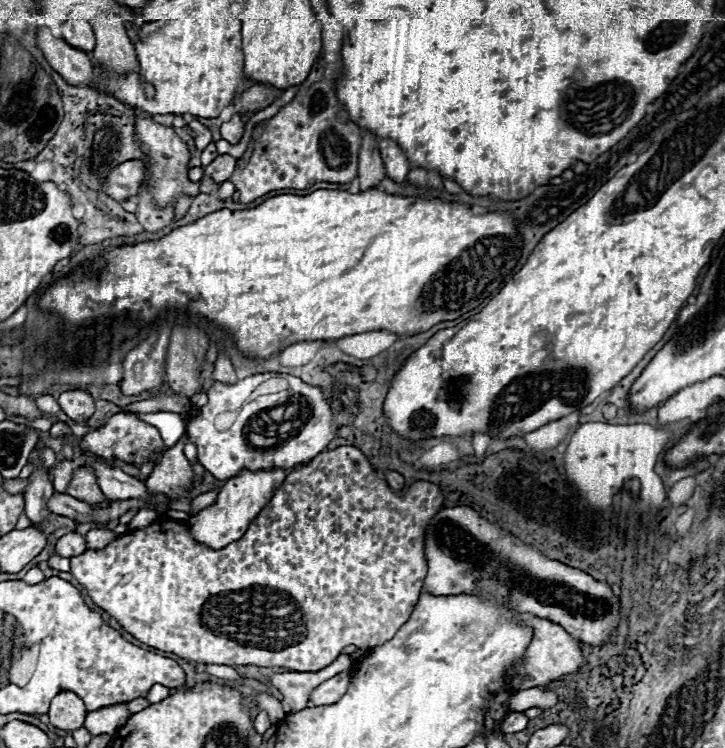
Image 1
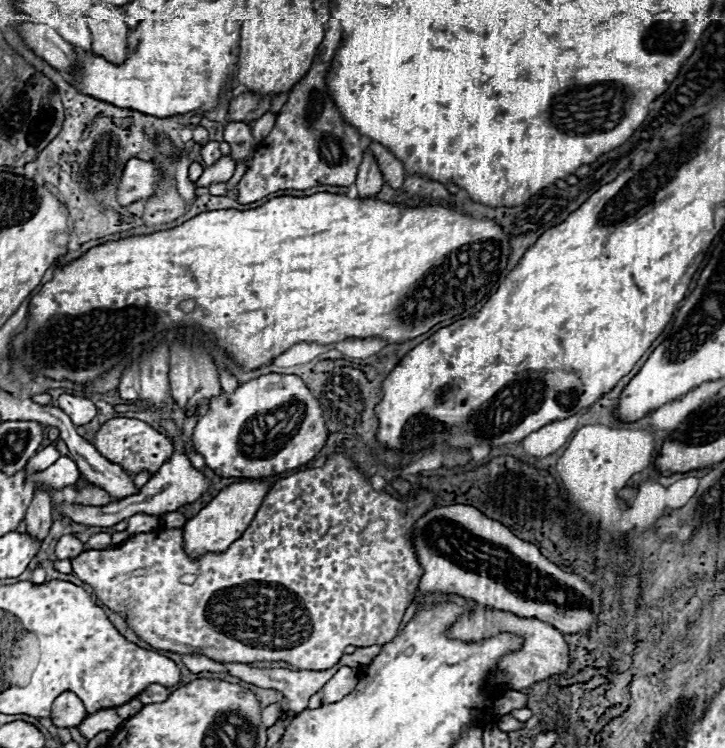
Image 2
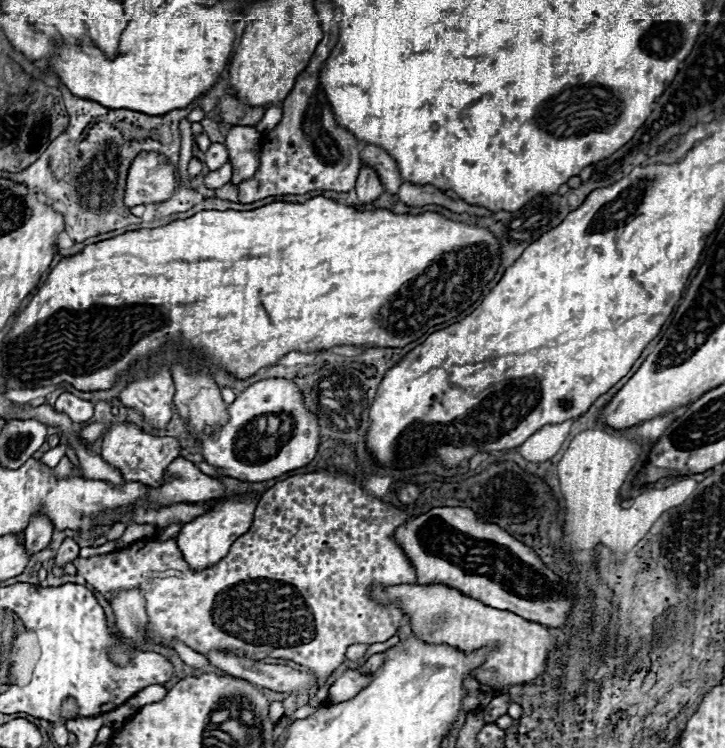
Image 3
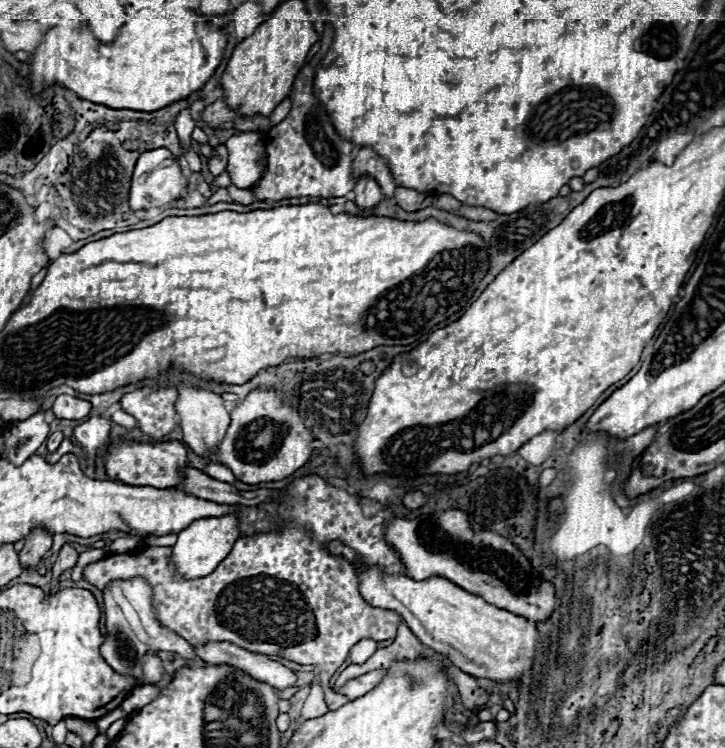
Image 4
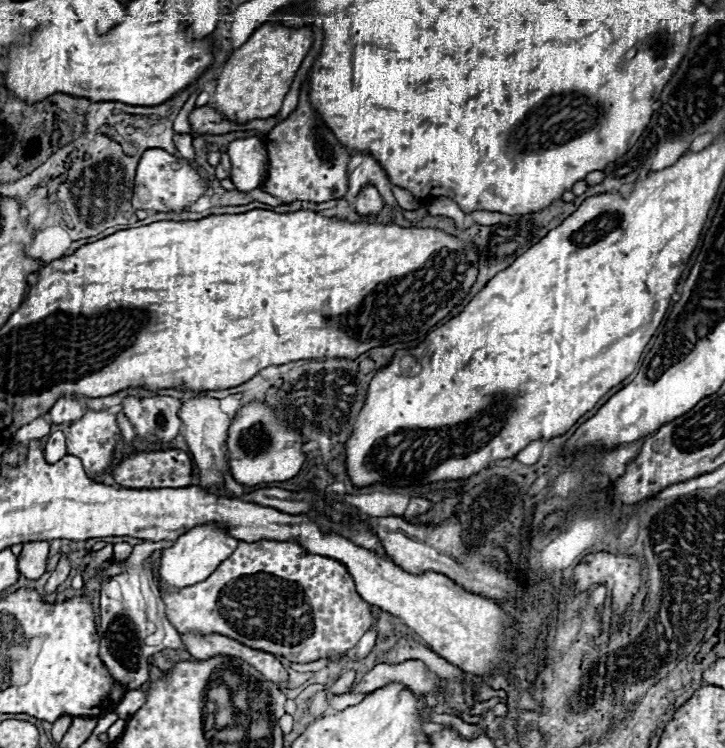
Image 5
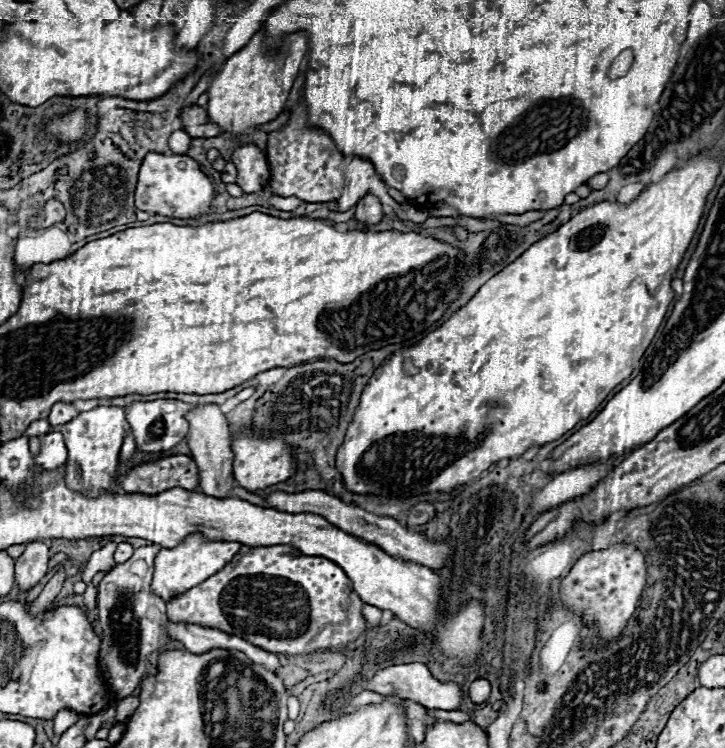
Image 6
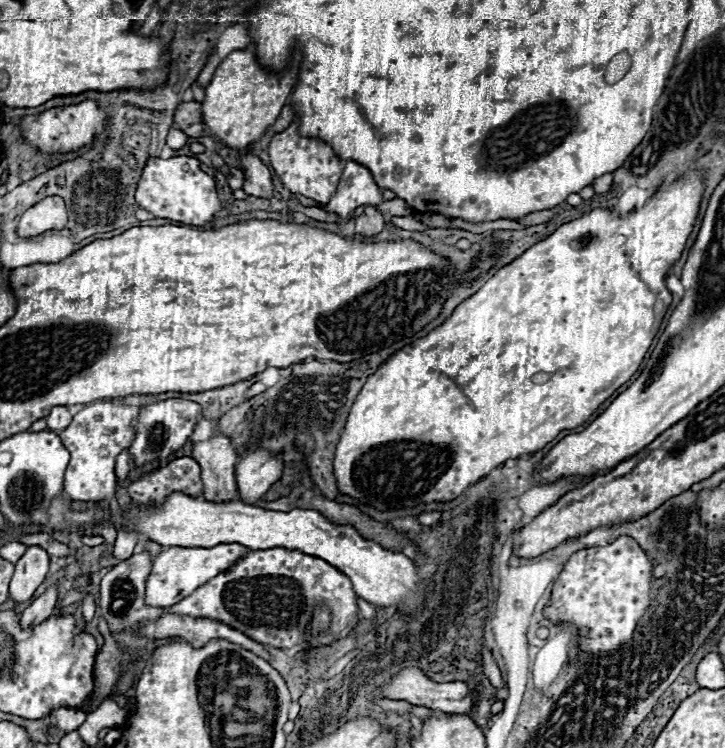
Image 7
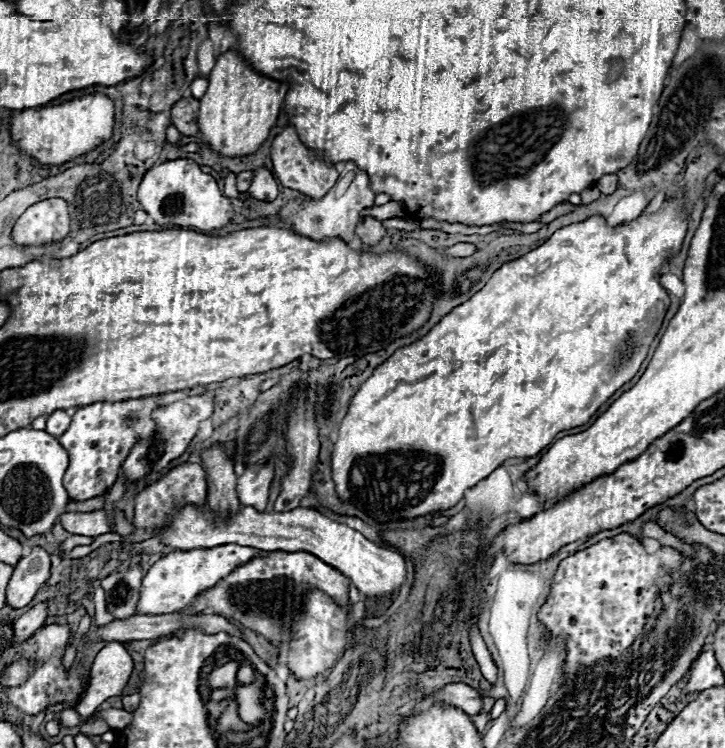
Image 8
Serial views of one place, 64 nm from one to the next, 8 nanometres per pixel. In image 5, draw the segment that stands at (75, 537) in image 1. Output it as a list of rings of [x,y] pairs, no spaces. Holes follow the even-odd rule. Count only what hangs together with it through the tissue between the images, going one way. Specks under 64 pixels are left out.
[[[64,556],[60,562],[58,562],[58,566],[56,566],[56,570],[52,572],[52,576],[50,576],[50,580],[46,582],[46,588],[44,588],[44,592],[46,594],[52,594],[52,592],[56,592],[56,588],[68,578],[68,574],[70,574],[70,562],[68,562],[68,558]]]

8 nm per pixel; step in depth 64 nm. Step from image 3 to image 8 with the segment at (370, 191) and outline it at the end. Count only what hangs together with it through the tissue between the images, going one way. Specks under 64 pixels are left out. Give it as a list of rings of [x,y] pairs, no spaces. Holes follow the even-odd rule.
[[[362,218],[356,226],[356,234],[358,238],[364,242],[364,246],[368,248],[374,248],[386,234],[386,230],[382,228],[382,222],[380,220],[374,220],[374,218]]]

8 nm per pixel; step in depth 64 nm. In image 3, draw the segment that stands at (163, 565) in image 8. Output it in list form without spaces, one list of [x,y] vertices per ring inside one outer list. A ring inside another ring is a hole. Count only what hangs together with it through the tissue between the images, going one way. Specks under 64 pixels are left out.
[[[258,496],[244,498],[244,500],[232,500],[232,502],[216,502],[214,510],[184,524],[176,538],[176,544],[178,544],[178,550],[184,558],[184,562],[188,564],[188,568],[194,572],[200,572],[200,570],[206,570],[206,568],[218,564],[228,554],[232,542],[250,528],[256,502],[258,502]]]

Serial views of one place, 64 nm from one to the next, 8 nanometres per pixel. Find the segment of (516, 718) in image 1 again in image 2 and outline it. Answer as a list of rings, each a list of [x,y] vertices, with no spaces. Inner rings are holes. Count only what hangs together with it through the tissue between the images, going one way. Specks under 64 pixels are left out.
[[[506,714],[506,716],[502,716],[502,718],[498,720],[498,728],[500,728],[502,732],[512,732],[512,730],[518,730],[520,726],[522,726],[522,722],[516,720],[516,718],[512,718],[510,714]]]

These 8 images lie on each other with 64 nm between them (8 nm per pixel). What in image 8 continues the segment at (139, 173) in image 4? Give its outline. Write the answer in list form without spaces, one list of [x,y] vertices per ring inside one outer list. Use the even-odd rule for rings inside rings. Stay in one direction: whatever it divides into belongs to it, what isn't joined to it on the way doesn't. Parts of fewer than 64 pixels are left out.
[[[170,160],[150,168],[138,188],[138,200],[144,212],[148,212],[162,228],[210,232],[226,228],[234,218],[230,198],[224,196],[216,180],[210,174],[204,174],[192,160]]]

